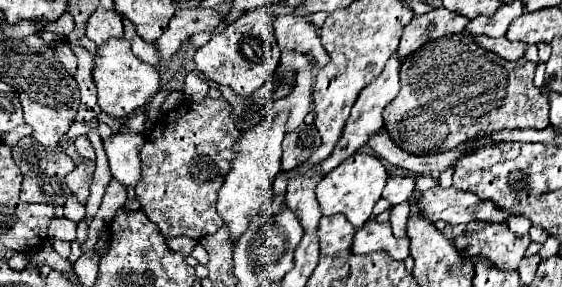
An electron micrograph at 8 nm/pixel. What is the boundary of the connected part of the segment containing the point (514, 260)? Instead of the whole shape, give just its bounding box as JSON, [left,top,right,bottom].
[453,221,531,269]

